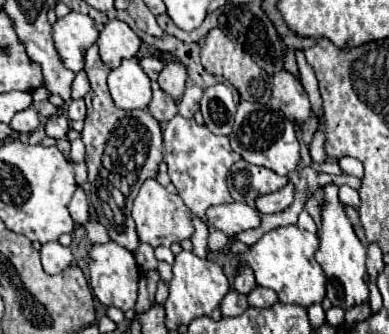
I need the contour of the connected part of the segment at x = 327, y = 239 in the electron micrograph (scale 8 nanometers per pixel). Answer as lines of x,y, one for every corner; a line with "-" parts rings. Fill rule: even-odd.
327,185
325,189
325,205
323,205
323,223
319,229
319,249
315,253
317,263
325,271
327,277
327,299
331,301
333,307
341,307
343,311
363,305
369,301
369,289
365,283
365,259
367,259
367,249
361,245
357,239
343,205
337,197
339,187
337,185

